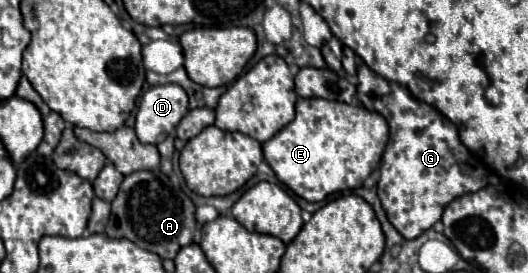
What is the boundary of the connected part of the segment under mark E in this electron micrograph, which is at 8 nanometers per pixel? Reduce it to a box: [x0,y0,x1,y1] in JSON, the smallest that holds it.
[262,98,388,202]

